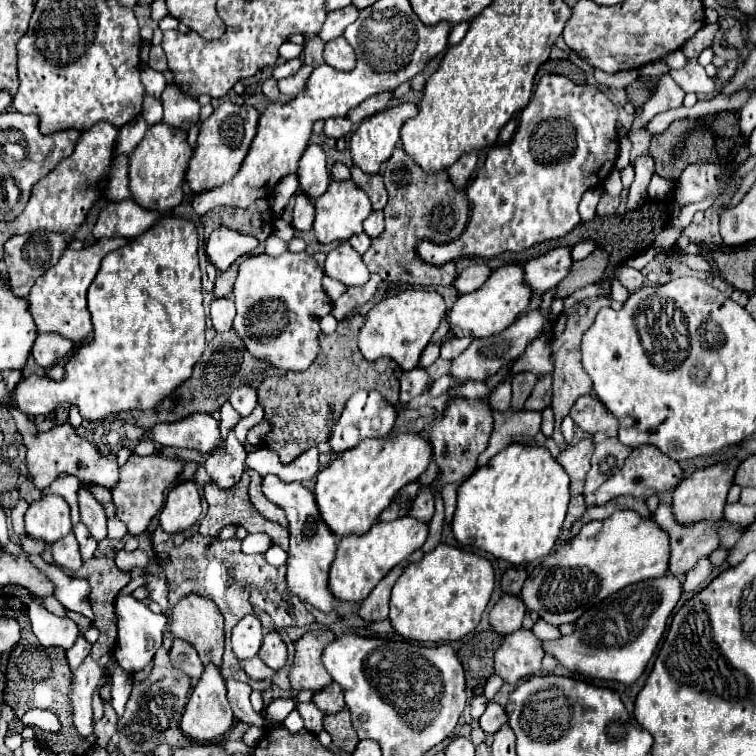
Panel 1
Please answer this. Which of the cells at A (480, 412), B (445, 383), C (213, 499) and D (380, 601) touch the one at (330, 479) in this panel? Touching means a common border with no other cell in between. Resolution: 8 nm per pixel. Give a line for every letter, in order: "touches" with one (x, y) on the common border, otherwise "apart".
A: touches (430, 443)
B: apart
C: apart
D: apart

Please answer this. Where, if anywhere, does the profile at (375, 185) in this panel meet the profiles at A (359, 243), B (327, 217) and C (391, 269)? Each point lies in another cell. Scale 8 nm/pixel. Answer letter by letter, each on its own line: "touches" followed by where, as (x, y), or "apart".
A: apart
B: touches (364, 191)
C: touches (385, 188)

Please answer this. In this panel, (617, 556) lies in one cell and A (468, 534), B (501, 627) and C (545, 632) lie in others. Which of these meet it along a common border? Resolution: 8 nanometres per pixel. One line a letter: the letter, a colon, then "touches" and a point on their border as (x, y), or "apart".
A: touches (541, 558)
B: touches (523, 602)
C: touches (547, 622)

